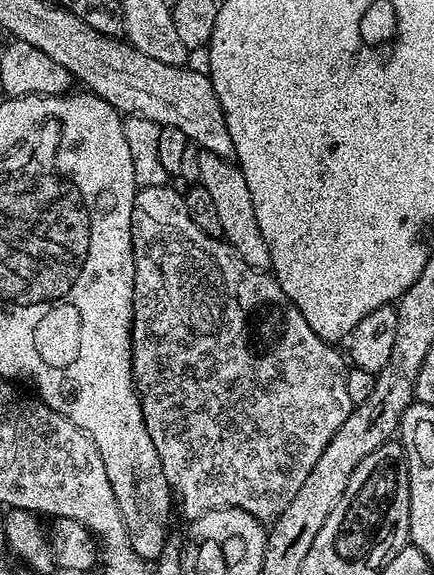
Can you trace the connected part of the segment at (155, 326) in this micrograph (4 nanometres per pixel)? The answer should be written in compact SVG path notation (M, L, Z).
M170 184L145 185L131 198L131 376L134 392L139 395L139 411L153 439L153 447L157 447L174 500L177 503L179 500L179 509L187 519L199 517L210 509L240 509L267 523L278 517L293 495L301 491L301 483L309 479L313 463L321 459L321 451L325 451L329 439L337 435L341 423L349 419L353 408L349 391L345 391L349 365L332 342L322 341L317 331L305 323L305 315L297 311L270 272L249 267L226 241L205 235L205 231L189 219L183 193L171 188Z

